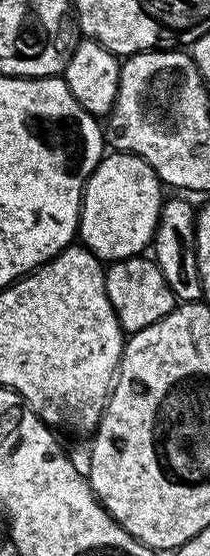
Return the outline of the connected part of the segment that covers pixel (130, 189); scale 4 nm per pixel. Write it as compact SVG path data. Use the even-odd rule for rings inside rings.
M108 152L99 162L99 166L91 172L91 178L83 188L83 208L79 210L78 240L104 263L140 256L146 250L143 248L146 245L148 248L154 242L155 233L159 229L159 216L165 200L163 192L165 189L159 176L155 174L153 167L149 167L145 159L141 159L135 153Z

